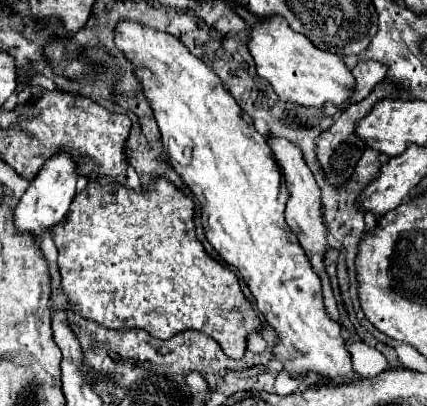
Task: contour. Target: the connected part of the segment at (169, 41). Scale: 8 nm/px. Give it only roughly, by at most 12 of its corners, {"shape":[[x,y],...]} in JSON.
{"shape":[[177,37],[115,47],[289,375],[351,355],[307,259],[321,191]]}

